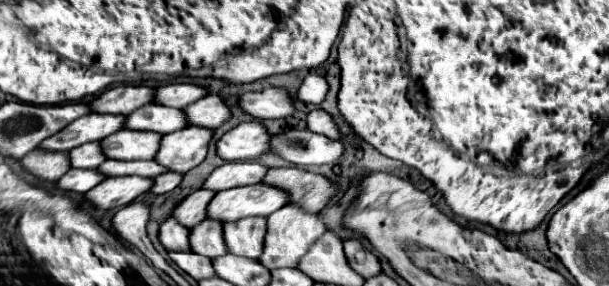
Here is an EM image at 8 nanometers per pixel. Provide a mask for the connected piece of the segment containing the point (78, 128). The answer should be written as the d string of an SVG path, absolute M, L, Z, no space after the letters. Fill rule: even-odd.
M90 113L86 117L80 117L72 121L62 133L56 133L54 137L48 137L42 141L42 149L50 151L70 151L82 143L88 141L102 141L110 133L116 133L122 129L122 121L126 121L126 115L110 115L110 113Z

